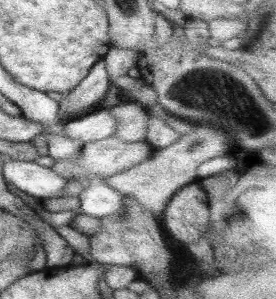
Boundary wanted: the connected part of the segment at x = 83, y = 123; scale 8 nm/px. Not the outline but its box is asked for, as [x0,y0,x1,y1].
[63,109,116,144]

